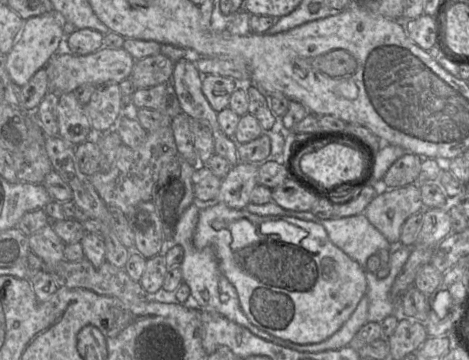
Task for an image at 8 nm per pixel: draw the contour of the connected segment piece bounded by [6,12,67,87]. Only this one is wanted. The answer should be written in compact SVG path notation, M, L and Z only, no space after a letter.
M55 12L30 17L25 20L23 30L6 55L6 69L11 79L20 87L26 85L32 76L44 68L49 60L64 48L65 35L62 20Z

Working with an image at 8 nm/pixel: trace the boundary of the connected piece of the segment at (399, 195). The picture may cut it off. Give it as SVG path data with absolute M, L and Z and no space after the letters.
M418 184L394 189L380 189L363 214L370 223L391 243L400 243L401 229L406 220L424 209Z

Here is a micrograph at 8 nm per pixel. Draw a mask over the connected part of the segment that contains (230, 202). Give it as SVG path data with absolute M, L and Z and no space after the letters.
M244 162L233 166L222 179L216 201L233 209L245 209L250 203L252 191L258 185L258 166L259 164Z

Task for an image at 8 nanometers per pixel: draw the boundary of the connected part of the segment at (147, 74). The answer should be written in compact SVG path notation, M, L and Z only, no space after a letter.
M159 53L135 60L129 79L136 89L149 88L171 81L174 62Z

